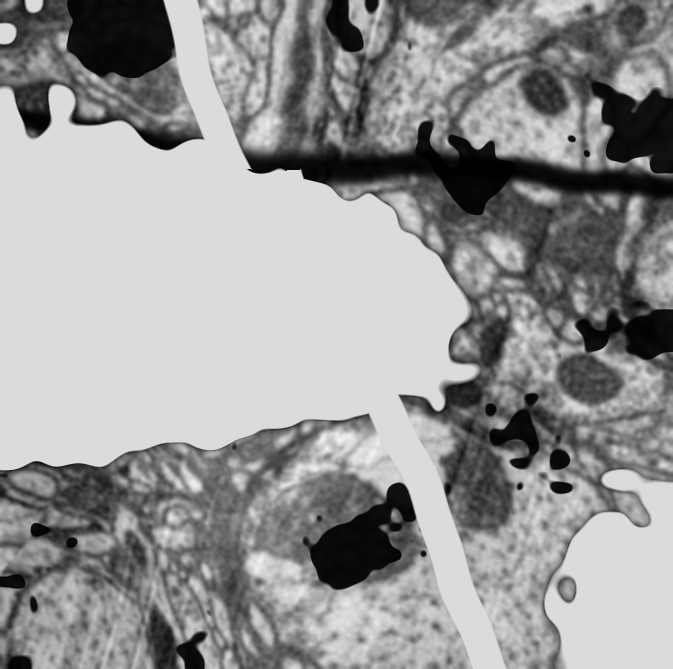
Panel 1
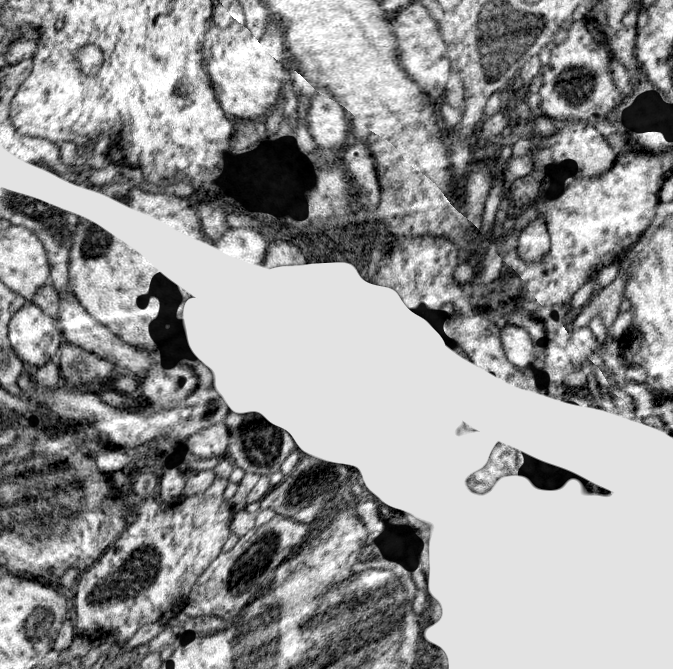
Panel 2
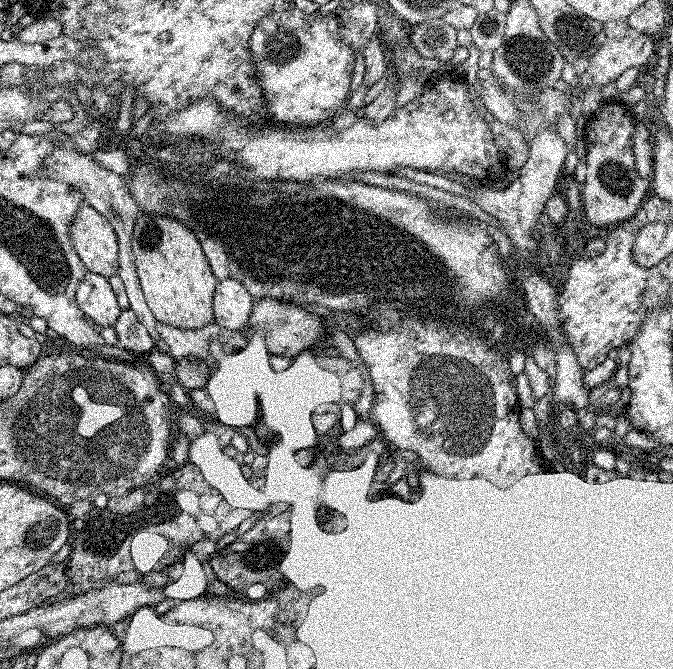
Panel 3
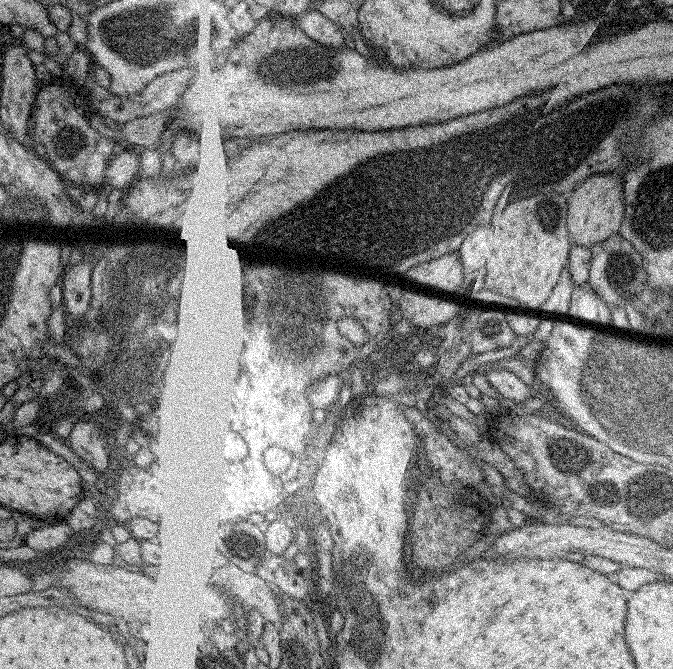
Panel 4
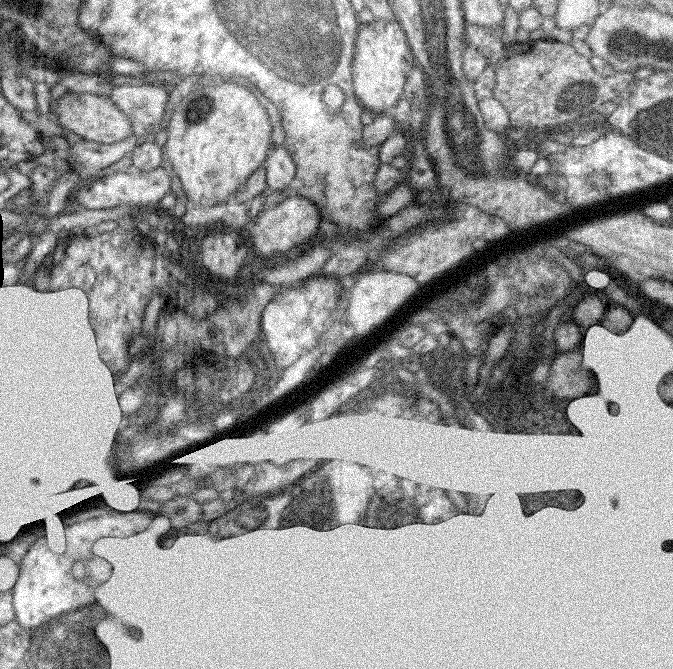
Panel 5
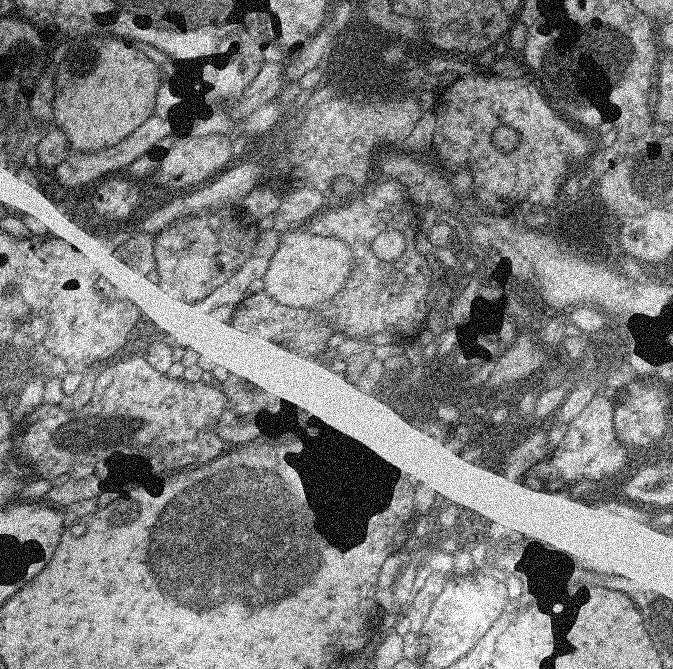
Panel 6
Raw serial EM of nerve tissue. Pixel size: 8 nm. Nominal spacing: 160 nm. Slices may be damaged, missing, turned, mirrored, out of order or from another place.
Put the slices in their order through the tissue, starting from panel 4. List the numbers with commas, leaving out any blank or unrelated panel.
4, 3, 2, 1, 5, 6

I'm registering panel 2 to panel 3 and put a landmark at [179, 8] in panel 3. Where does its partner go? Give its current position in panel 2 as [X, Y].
[137, 13]

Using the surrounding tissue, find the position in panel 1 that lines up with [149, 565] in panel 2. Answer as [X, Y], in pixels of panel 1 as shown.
[581, 375]

